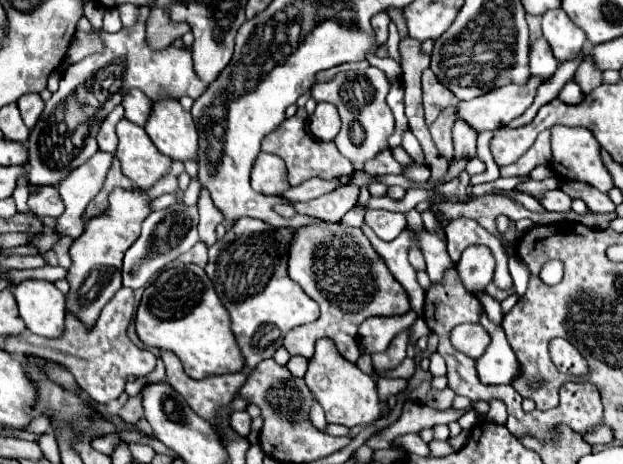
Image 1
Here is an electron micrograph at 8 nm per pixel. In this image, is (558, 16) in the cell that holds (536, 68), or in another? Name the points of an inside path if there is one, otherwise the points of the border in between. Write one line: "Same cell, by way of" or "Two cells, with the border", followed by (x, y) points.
Two cells, with the border (543, 37), (547, 40), (547, 43), (550, 43), (551, 51), (554, 53), (555, 59), (558, 60), (559, 63)

